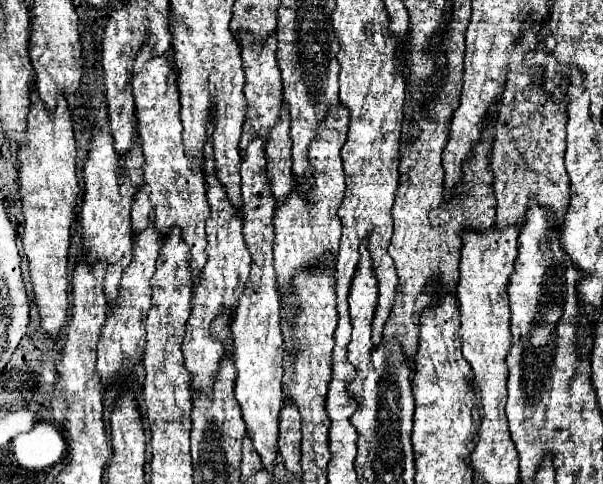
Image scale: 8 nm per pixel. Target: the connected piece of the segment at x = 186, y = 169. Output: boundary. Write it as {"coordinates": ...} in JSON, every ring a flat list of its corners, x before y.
{"coordinates":[[147,36,147,40,141,46,139,56,135,58,135,66,133,66,133,96,135,96,135,110,137,110,137,128,141,134,141,144,143,144,143,156,145,156,145,164,143,164,143,184,139,186,139,192,135,196,135,204,131,210,131,222,133,222,133,232,137,234,139,230,145,230,151,222,149,212,155,210,155,220,153,224,157,226,157,230,161,234,169,232,171,226,179,226,183,230,183,240,187,242,189,250,191,250,191,270,193,270,193,278,199,276,199,272,203,270,203,264,207,262,207,254,205,254,205,222,209,216,209,204,205,198,205,174,203,168,199,164,195,164,195,160,191,160,185,152,183,146,183,124,179,118,179,94,177,94,177,76,171,70,171,64,167,60,167,56,151,56,153,50,153,38]]}

